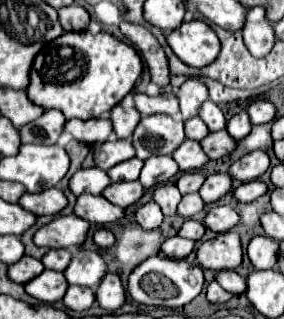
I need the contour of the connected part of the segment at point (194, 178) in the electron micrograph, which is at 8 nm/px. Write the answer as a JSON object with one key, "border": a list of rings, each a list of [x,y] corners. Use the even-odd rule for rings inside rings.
{"border":[[[184,172],[176,180],[176,186],[178,186],[178,190],[182,194],[188,194],[188,192],[198,192],[202,182],[204,182],[204,174],[200,174],[200,172]]]}

